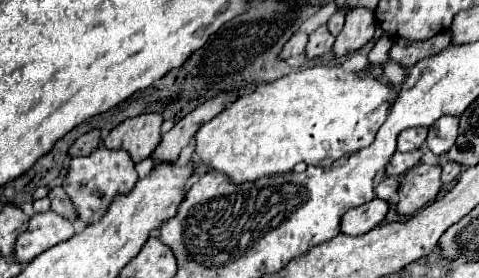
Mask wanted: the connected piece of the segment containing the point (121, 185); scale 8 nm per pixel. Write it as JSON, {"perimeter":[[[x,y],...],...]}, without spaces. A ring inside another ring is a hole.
{"perimeter":[[[91,129],[83,133],[79,139],[75,139],[75,143],[69,149],[71,157],[75,159],[71,159],[69,171],[61,185],[75,207],[77,219],[83,221],[85,225],[97,223],[107,213],[113,199],[117,195],[127,195],[137,183],[137,171],[135,171],[135,163],[131,161],[131,157],[125,151],[111,151],[105,147],[97,149],[99,143],[101,143],[99,129]],[[79,155],[87,155],[87,157],[79,157]]]}

